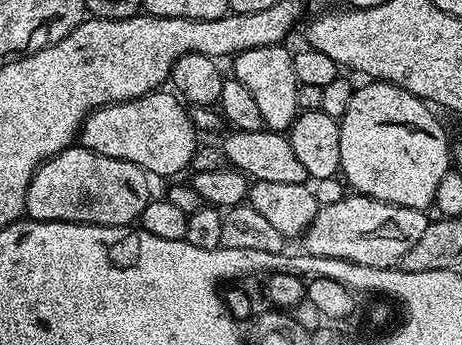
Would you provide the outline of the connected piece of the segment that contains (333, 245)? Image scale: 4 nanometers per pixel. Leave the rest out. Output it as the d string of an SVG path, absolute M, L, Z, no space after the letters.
M350 194L344 200L324 203L301 237L302 251L309 256L341 258L361 266L389 268L398 265L425 234L429 223L426 211L386 204L371 196Z

